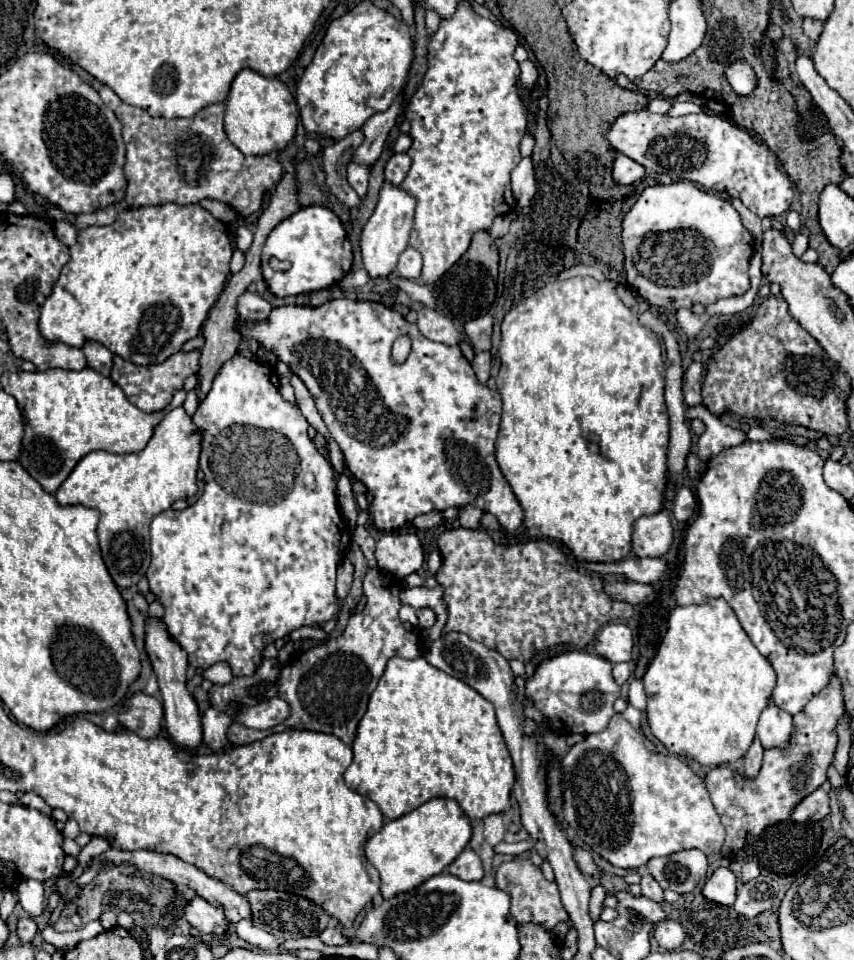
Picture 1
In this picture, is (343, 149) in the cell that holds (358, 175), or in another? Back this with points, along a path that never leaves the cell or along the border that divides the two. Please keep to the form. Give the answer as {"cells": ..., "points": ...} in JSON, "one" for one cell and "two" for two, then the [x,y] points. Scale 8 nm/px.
{"cells":"two","points":[[352,159],[348,163],[346,169],[347,182],[349,183],[349,186],[351,186],[351,188],[357,193],[357,196],[359,196],[361,200]]}

